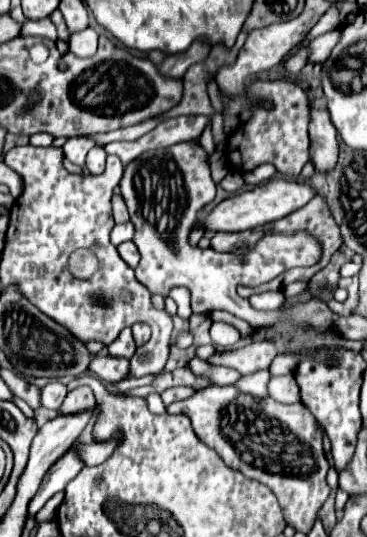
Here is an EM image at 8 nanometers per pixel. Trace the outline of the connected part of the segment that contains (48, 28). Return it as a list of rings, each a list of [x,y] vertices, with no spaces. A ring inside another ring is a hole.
[[[40,19],[40,21],[26,21],[22,35],[40,35],[40,37],[48,37],[52,41],[56,41],[56,27],[50,19]]]

